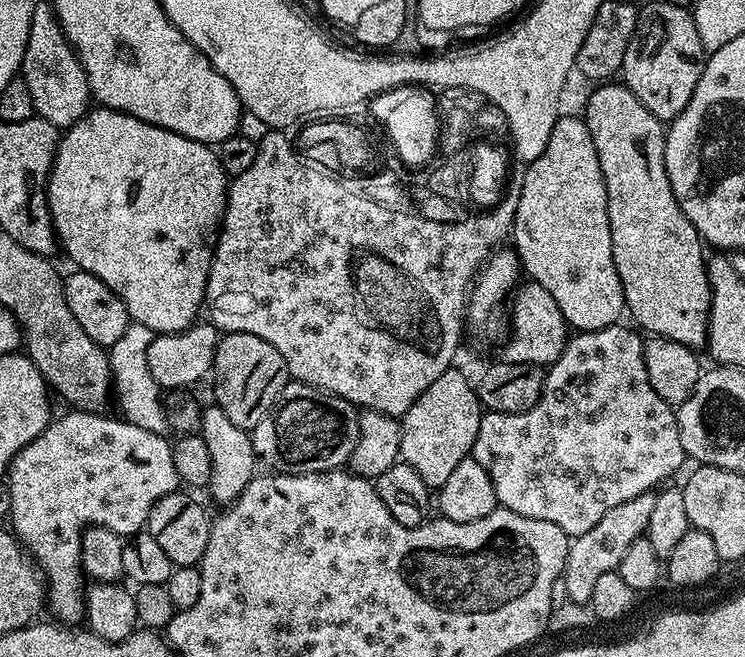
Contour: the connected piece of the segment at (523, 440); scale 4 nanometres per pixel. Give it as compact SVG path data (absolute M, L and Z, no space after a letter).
M620 327L599 328L593 332L577 331L569 339L560 357L547 369L544 389L538 403L530 406L530 410L515 412L514 414L485 411L480 418L478 438L474 438L474 446L470 453L471 459L476 460L478 466L482 466L482 470L486 470L486 474L490 474L490 482L494 484L494 494L499 507L508 508L514 514L522 514L526 518L538 518L546 522L554 522L554 526L561 528L569 538L586 534L586 530L594 530L594 526L598 526L598 522L602 522L602 514L606 514L606 510L614 510L614 506L625 504L634 498L651 493L657 486L671 481L668 479L683 464L686 464L684 447L682 446L682 438L678 434L678 422L673 405L658 398L654 386L650 386L650 378L646 374L644 340L641 333L639 331L636 331L637 333L631 332L628 328Z

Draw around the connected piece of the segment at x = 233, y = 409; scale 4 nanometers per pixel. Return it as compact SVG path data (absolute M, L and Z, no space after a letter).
M225 332L219 337L211 375L216 376L215 407L220 408L234 426L245 430L254 429L262 422L266 413L272 411L280 391L290 383L282 354L278 354L270 342L245 332Z

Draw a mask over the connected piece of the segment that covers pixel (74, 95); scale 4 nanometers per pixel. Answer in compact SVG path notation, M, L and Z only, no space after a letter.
M37 3L34 18L30 18L30 38L26 38L26 54L20 63L19 75L24 77L30 98L34 98L35 115L56 128L66 130L89 111L90 93L84 67L65 38L51 3Z

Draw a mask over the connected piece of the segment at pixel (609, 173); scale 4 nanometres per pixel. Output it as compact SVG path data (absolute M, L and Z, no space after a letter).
M604 82L593 88L596 89L589 94L588 101L584 104L582 119L585 126L590 130L590 138L594 142L594 150L598 154L598 166L602 166L602 178L606 182L608 217L610 218L610 242L614 250L614 266L618 270L618 278L622 282L627 315L629 317L632 315L641 324L639 327L645 333L661 336L662 338L670 338L674 342L682 342L682 346L693 350L703 349L708 343L708 316L710 314L710 306L712 305L712 291L710 290L710 282L708 281L708 266L706 255L704 256L706 248L700 239L698 230L692 225L690 218L686 218L682 206L674 198L674 190L670 190L670 178L666 178L666 164L664 162L665 125L657 116L650 114L650 110L646 110L646 106L642 106L642 102L638 102L638 98L634 98L634 94L630 89L625 88L623 83Z

